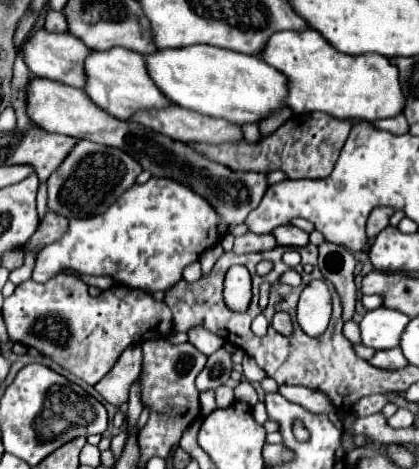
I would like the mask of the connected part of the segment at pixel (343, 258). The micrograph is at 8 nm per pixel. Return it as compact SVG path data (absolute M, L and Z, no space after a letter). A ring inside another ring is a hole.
M323 242L319 246L319 270L323 272L327 280L333 282L335 290L341 296L343 322L351 320L355 312L355 282L353 282L355 258L353 254L343 246Z

